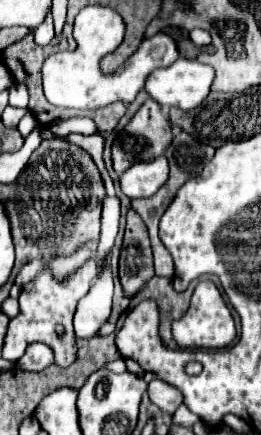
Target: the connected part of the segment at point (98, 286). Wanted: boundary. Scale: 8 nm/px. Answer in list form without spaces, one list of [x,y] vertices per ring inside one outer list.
[[[112,250],[106,255],[100,273],[90,289],[90,293],[80,301],[76,315],[74,315],[74,331],[76,337],[80,339],[90,339],[98,333],[98,329],[108,321],[110,317],[110,307],[112,307],[112,291],[114,291],[114,281],[112,281],[112,269],[110,268],[110,258]]]

